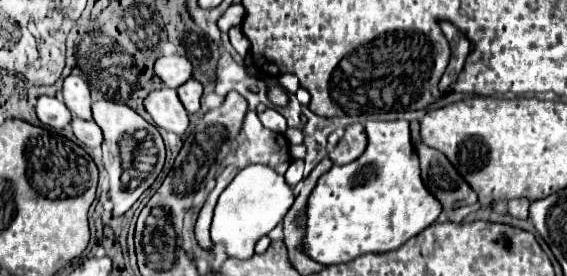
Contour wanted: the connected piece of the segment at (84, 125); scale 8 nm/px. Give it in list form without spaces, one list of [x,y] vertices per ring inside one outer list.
[[[72,118],[70,124],[72,124],[74,136],[76,136],[82,144],[86,144],[86,146],[90,146],[90,148],[100,146],[100,142],[102,142],[102,138],[100,138],[100,128],[98,128],[92,120]]]

